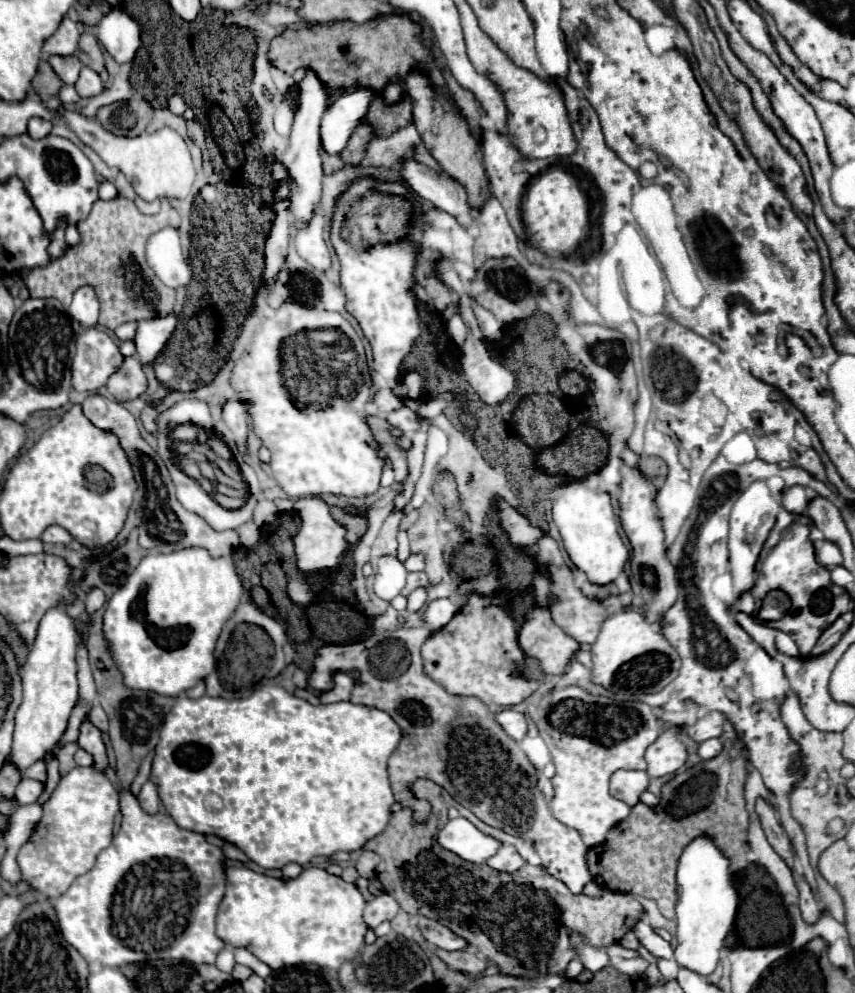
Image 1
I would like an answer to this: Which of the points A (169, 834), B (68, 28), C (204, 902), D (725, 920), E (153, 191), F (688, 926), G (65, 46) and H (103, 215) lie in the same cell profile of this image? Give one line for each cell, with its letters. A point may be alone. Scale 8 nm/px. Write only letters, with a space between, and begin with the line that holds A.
A C
B G
D F
E
H

